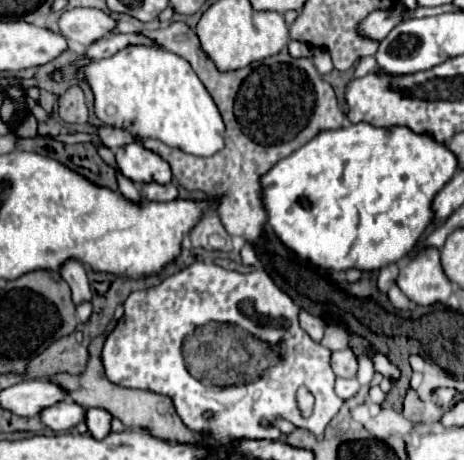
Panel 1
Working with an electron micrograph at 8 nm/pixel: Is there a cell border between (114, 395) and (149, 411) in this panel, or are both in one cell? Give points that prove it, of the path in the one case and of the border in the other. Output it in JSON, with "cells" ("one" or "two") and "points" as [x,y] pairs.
{"cells":"one","points":[[132,398]]}

